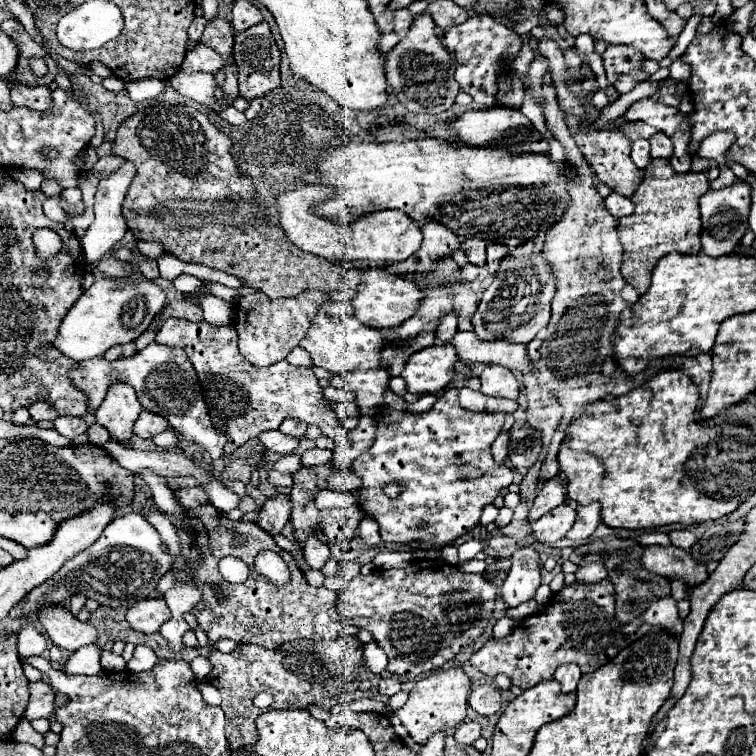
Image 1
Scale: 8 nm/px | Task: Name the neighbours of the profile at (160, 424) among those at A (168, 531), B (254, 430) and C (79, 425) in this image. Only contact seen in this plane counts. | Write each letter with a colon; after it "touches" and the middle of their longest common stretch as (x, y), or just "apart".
A: apart
B: apart
C: apart

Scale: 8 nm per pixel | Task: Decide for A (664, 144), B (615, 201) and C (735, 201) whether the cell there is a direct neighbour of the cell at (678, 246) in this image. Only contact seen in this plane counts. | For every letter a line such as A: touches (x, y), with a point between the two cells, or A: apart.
A: touches (659, 158)
B: touches (629, 214)
C: touches (700, 220)

